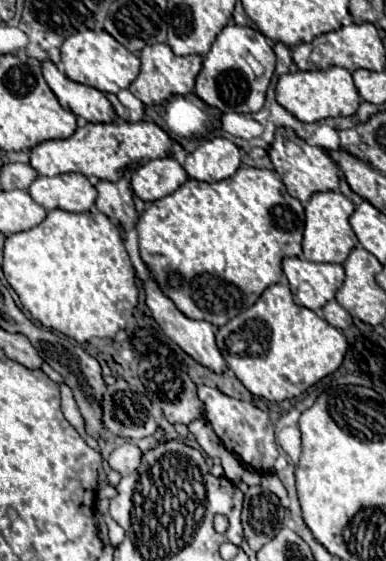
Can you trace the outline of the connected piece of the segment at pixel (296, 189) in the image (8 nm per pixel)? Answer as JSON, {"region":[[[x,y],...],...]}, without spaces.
{"region":[[[289,130],[289,140],[297,142],[301,148],[303,148],[303,156],[297,156],[297,158],[291,158],[285,154],[285,142],[283,142],[283,136],[277,132],[275,134],[275,142],[271,144],[269,148],[269,158],[275,166],[275,172],[281,176],[283,184],[287,186],[287,192],[297,198],[299,202],[307,202],[315,192],[337,192],[339,190],[339,168],[337,164],[329,158],[329,154],[319,148],[319,146],[309,146],[307,142],[303,142],[301,138],[297,138],[291,130]]]}

